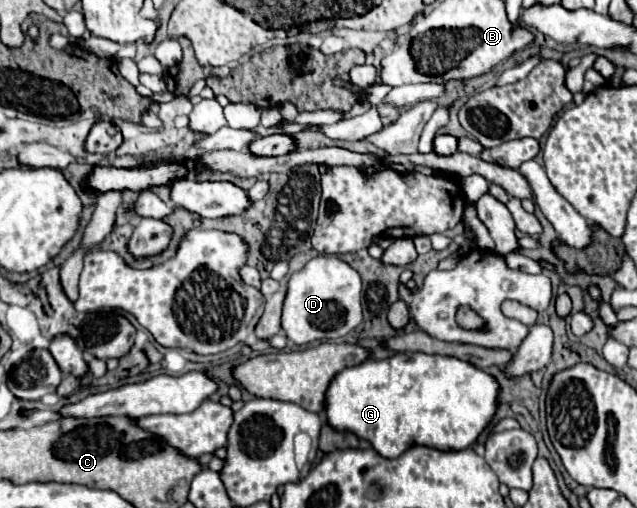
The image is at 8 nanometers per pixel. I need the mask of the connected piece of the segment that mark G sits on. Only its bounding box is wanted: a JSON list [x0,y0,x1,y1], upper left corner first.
[325,353,499,459]

